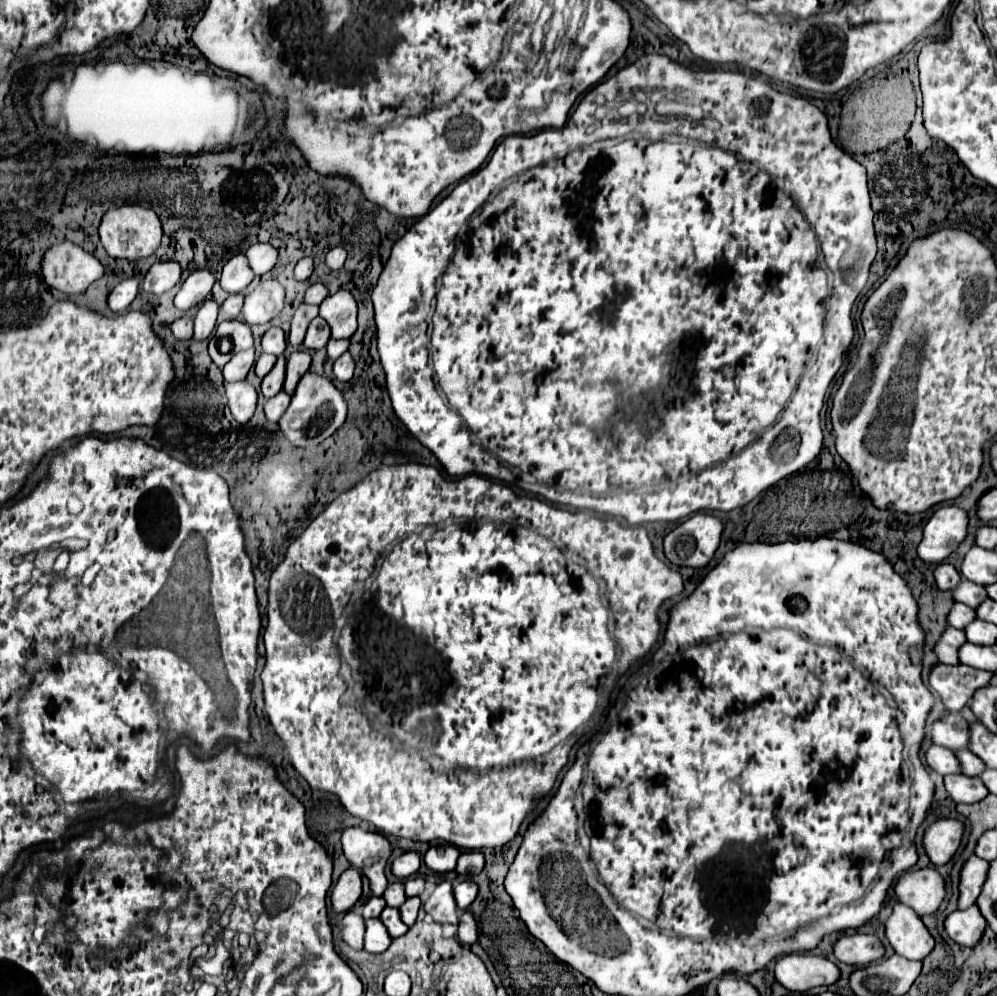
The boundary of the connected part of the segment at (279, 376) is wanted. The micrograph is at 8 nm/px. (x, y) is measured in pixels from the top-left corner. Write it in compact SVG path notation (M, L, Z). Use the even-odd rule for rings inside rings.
M277 357L277 363L273 365L273 369L265 375L261 391L265 395L265 399L277 395L283 389L283 381L285 381L285 357Z

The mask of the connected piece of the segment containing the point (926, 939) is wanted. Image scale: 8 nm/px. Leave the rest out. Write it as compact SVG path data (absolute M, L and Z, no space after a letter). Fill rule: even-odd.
M903 903L895 905L893 915L885 923L885 933L895 953L907 959L925 959L935 947L935 939L921 917Z

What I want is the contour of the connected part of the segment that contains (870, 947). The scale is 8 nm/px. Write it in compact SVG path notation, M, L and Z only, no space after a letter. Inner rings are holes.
M855 933L849 937L841 937L835 943L835 957L847 965L867 967L883 959L883 955L885 955L885 947L877 935Z

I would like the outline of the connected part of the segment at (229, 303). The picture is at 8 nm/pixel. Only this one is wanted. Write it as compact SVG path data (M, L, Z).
M235 293L235 295L229 295L225 299L225 303L221 305L223 313L227 319L237 319L239 313L241 313L241 307L243 307L243 301L245 301L245 295L243 293Z

